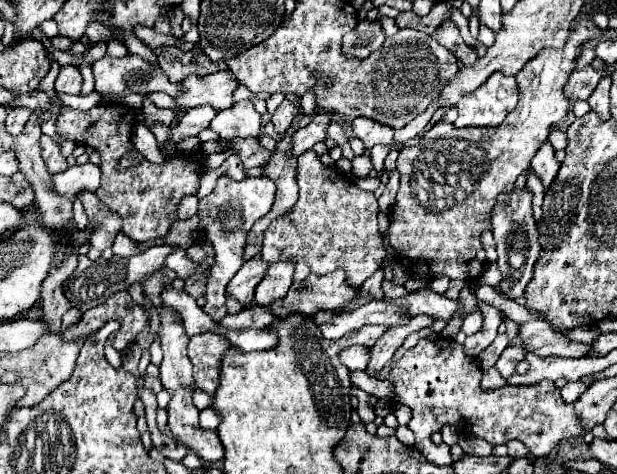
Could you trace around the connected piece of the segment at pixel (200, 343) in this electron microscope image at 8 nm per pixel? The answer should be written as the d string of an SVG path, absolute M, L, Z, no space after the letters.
M213 333L193 335L189 339L187 351L193 363L195 385L207 391L209 395L213 395L213 391L219 385L219 363L221 363L221 355L227 351L229 345L231 343L225 343L225 339Z

